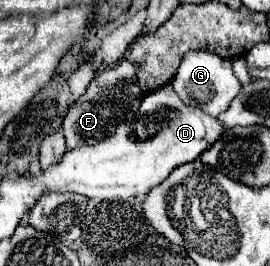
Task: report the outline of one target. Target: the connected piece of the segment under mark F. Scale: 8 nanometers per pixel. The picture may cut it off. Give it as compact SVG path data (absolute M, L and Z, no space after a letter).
M120 60L114 68L100 72L88 86L88 90L84 92L84 96L80 96L68 110L66 118L64 118L64 138L66 138L66 146L72 150L76 146L84 146L84 142L88 144L98 144L108 140L108 134L112 134L112 130L116 130L116 126L128 118L132 118L132 114L136 114L140 102L144 98L144 92L140 90L138 82L136 82L136 64L128 62L128 60Z

